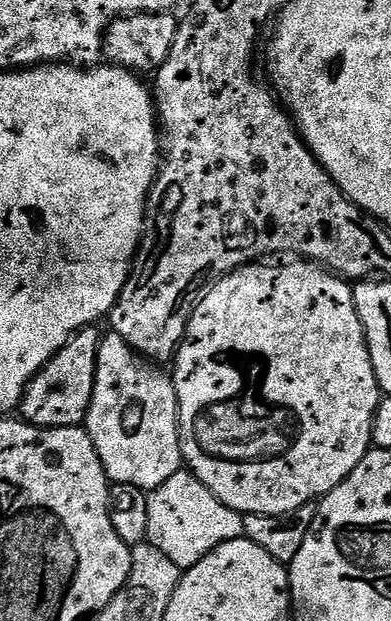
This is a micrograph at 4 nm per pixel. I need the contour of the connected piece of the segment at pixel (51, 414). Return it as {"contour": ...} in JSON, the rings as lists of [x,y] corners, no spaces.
{"contour":[[[88,327],[72,335],[69,343],[41,367],[41,371],[27,384],[18,412],[22,420],[42,429],[60,429],[61,427],[82,426],[93,399],[93,387],[97,375],[97,351],[101,333],[98,328]]]}

